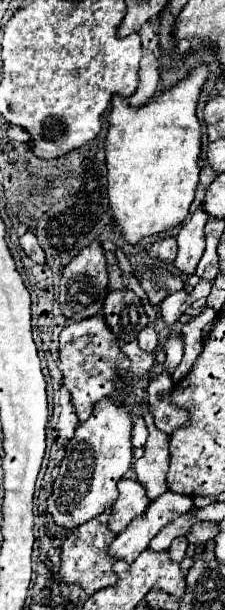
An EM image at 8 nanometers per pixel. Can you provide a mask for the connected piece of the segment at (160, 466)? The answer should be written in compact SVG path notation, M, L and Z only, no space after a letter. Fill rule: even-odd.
M150 411L144 413L143 419L148 425L150 435L144 445L144 455L134 463L134 469L136 469L138 481L146 487L148 497L156 499L168 491L166 487L166 471L168 471L168 461L170 461L168 435L156 429Z

